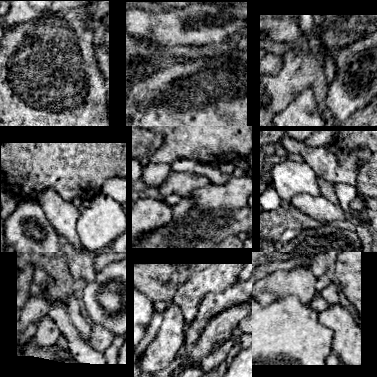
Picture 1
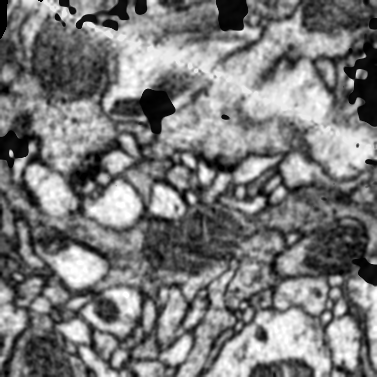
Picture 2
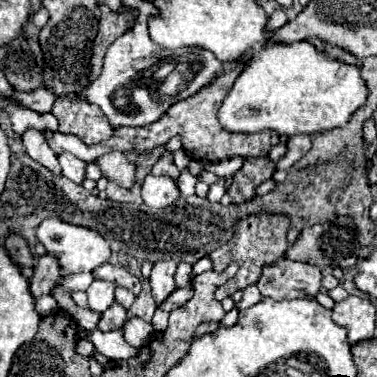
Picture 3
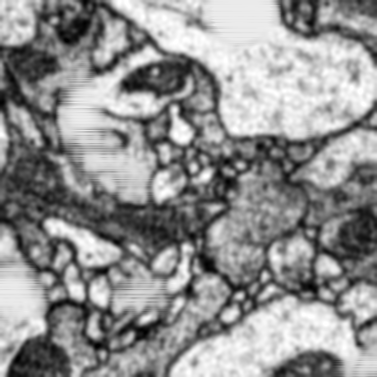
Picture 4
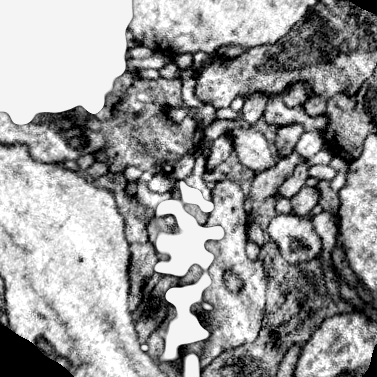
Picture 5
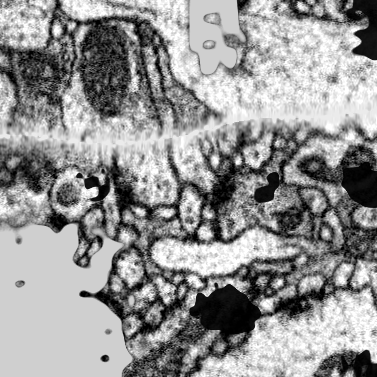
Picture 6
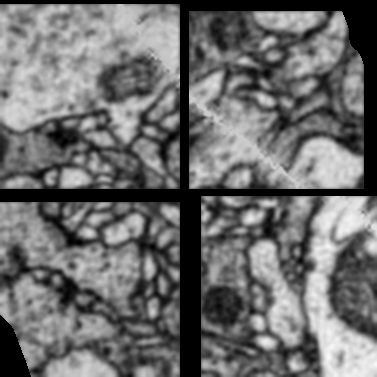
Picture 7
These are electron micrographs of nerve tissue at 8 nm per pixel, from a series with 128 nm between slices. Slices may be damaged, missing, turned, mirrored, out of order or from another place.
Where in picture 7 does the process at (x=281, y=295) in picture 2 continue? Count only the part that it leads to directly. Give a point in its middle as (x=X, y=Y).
(x=259, y=301)

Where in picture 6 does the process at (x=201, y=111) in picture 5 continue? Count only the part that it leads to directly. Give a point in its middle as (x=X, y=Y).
(x=208, y=259)

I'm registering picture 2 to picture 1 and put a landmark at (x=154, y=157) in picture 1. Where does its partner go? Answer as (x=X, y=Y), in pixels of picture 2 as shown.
(x=159, y=150)

